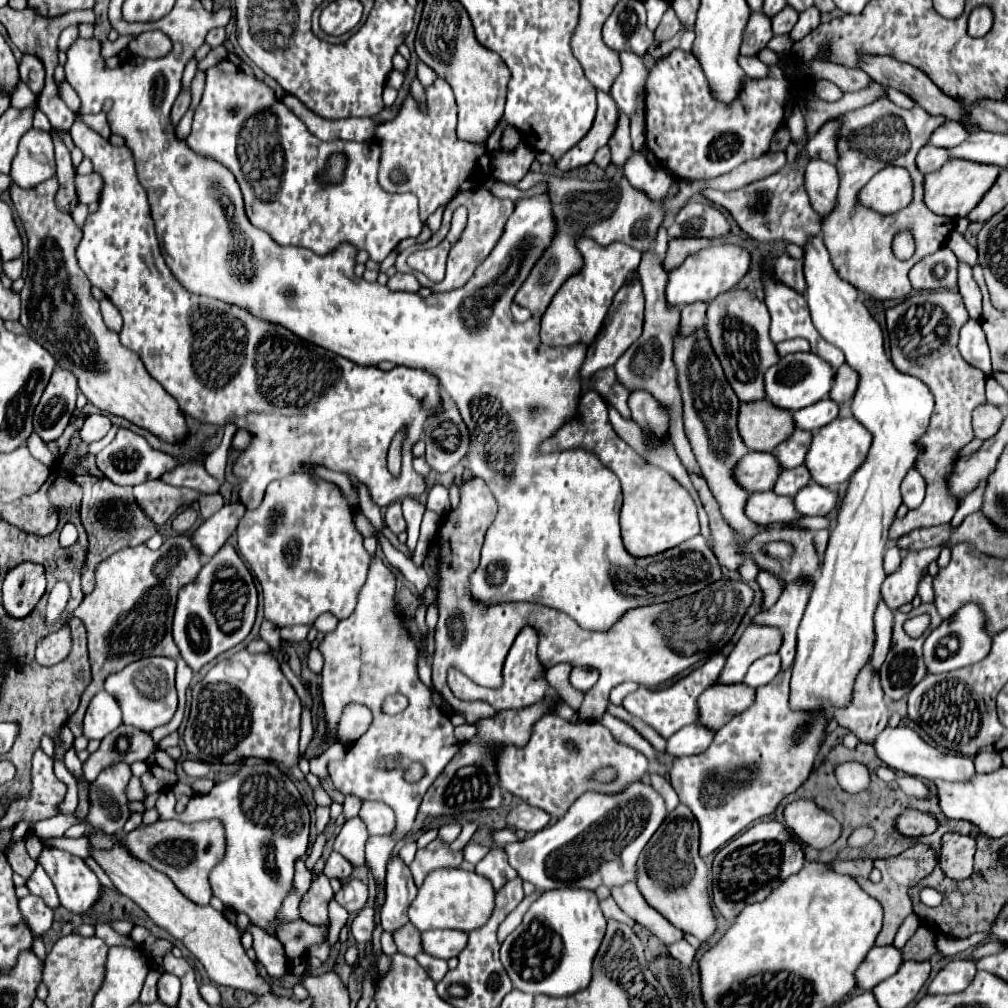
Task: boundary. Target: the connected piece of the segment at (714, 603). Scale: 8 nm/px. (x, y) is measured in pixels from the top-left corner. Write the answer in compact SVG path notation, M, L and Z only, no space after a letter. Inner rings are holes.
M472 476L470 480L460 484L460 504L458 504L458 508L450 510L444 516L444 520L438 528L438 538L436 538L438 548L440 548L440 552L438 552L438 614L440 614L440 618L438 618L438 626L436 626L436 654L434 654L434 662L432 662L432 680L434 680L436 690L442 692L442 696L454 706L454 710L466 716L468 724L474 724L478 718L488 718L488 716L496 714L496 710L492 710L492 706L486 702L458 702L458 698L452 694L452 690L446 684L448 666L456 666L460 672L464 672L476 684L482 684L488 688L500 688L504 658L506 658L512 642L516 640L516 636L520 634L520 630L526 624L536 628L536 632L538 632L538 638L540 638L538 656L540 656L540 662L544 664L544 668L552 668L554 664L568 662L572 666L594 666L600 672L598 682L586 692L584 702L578 710L578 716L584 720L600 720L600 716L606 712L606 706L608 706L606 700L614 686L618 686L622 682L638 682L646 688L652 688L652 686L658 686L660 682L670 680L672 676L684 672L698 660L704 660L704 658L716 654L716 644L720 650L732 638L746 608L752 604L754 592L744 580L724 578L720 582L714 582L712 586L706 586L704 590L700 590L692 596L684 596L684 598L672 600L672 602L632 608L632 610L624 612L624 616L606 632L584 630L572 618L568 618L564 612L558 612L558 610L552 610L552 608L540 606L540 604L504 602L504 604L484 606L482 602L476 602L470 594L470 574L478 568L484 534L490 528L490 524L494 522L496 510L498 510L496 500L494 500L492 492L488 490L486 482L478 476Z

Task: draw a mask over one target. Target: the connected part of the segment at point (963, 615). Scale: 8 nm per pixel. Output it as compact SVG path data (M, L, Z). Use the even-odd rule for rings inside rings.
M968 602L962 608L958 608L954 616L944 620L936 630L930 632L930 636L924 642L924 662L928 666L928 672L942 674L942 672L948 672L948 670L956 670L956 668L964 668L964 666L970 666L974 662L980 662L982 658L988 656L990 648L992 648L992 636L986 630L986 614L984 614L984 610L980 610L980 604ZM948 636L956 636L960 648L956 652L952 652L950 656L940 658L938 650L942 646L942 640L946 640Z

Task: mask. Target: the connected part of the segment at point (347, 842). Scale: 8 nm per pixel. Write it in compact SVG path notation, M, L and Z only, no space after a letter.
M360 816L350 818L342 826L340 834L336 836L334 850L340 850L340 854L344 854L354 866L362 866L364 864L364 844L366 844L368 836L370 834L368 834L362 818Z

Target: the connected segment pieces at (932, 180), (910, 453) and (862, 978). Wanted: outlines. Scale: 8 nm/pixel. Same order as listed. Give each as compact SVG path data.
M948 160L940 170L924 176L924 204L928 210L948 218L962 218L982 200L1000 174L998 166L976 166L976 162Z
M820 236L808 238L804 246L804 276L808 284L806 302L810 306L810 314L816 330L822 334L826 342L840 348L846 356L846 362L858 372L858 388L852 398L852 414L872 434L872 446L868 450L868 456L852 474L846 494L840 502L836 526L830 532L828 548L824 552L820 578L814 582L804 618L798 628L798 648L796 648L798 652L796 652L792 682L790 682L790 704L794 710L832 712L834 706L836 708L848 706L852 698L852 682L856 678L856 672L864 666L864 662L868 662L872 654L874 610L876 610L876 602L880 600L880 586L886 578L882 568L882 558L888 548L888 530L902 504L902 494L900 494L902 478L916 462L918 440L920 436L924 436L934 402L932 402L932 392L920 380L900 374L894 368L883 346L884 338L880 324L870 316L868 308L858 300L858 290L836 274L830 262L828 250Z
M882 946L882 948L872 948L864 962L856 970L856 986L860 990L872 990L876 984L882 980L890 978L902 964L900 950L894 946Z

